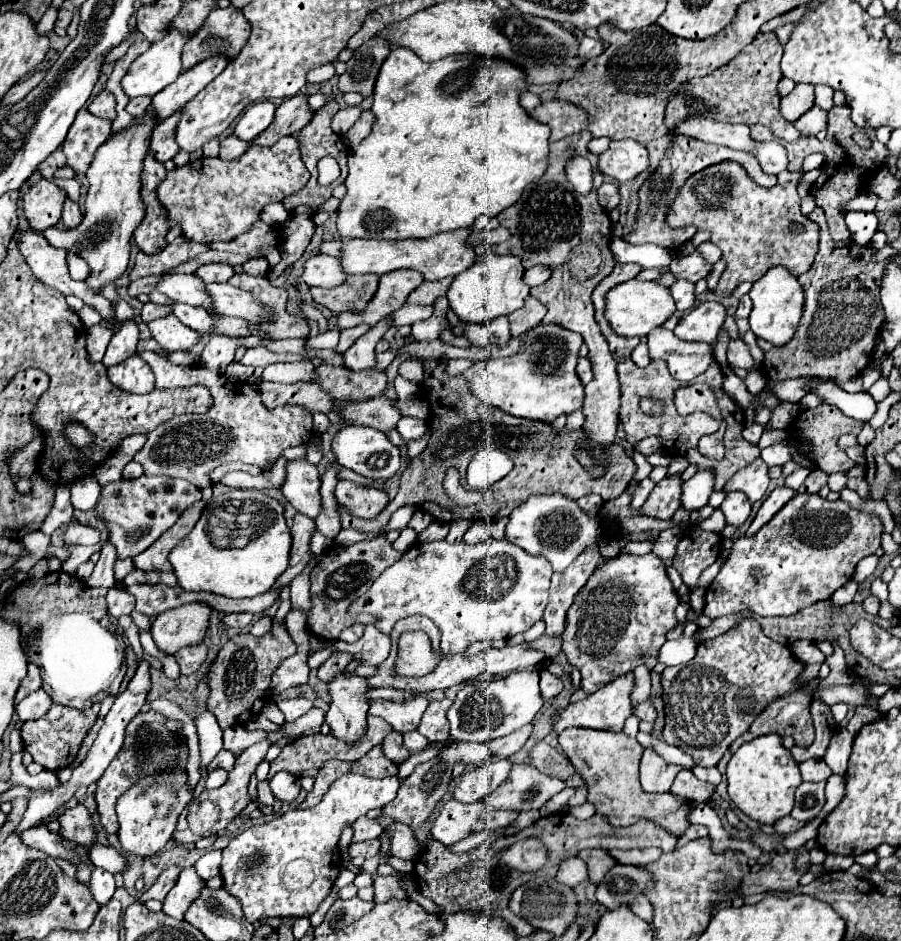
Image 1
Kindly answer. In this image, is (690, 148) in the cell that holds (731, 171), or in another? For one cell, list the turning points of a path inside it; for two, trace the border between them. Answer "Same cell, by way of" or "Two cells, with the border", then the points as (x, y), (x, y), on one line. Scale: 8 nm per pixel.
Two cells, with the border (672, 201), (682, 183), (685, 183), (693, 174), (725, 160), (740, 162), (741, 166), (748, 170), (749, 176), (761, 186), (771, 187), (778, 183)

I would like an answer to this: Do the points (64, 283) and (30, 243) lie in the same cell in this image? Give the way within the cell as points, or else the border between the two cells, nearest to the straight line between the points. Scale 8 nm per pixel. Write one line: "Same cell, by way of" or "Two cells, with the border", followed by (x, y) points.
Same cell, by way of (61, 285)

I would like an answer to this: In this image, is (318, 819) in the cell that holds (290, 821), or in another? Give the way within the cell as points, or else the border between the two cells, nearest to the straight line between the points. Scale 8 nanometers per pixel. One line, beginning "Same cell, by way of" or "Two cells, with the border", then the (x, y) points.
Same cell, by way of (303, 816)

